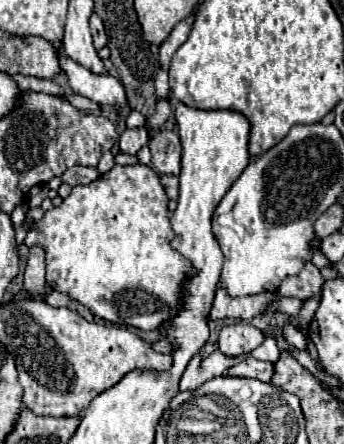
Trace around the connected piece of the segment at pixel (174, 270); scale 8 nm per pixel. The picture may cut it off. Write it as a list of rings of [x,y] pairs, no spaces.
[[[114,164],[110,172],[90,184],[74,186],[60,206],[50,208],[38,222],[34,222],[24,242],[26,246],[38,244],[44,248],[48,288],[78,300],[96,318],[140,330],[158,330],[170,316],[174,316],[174,312],[178,312],[182,280],[194,272],[190,262],[170,248],[172,238],[174,232],[168,218],[168,196],[158,174],[144,164]]]

